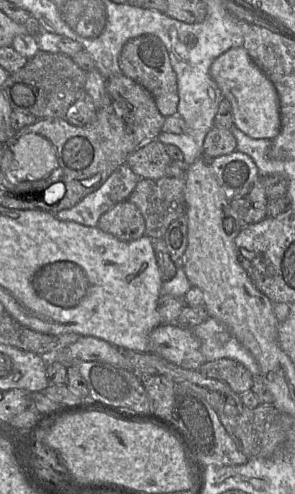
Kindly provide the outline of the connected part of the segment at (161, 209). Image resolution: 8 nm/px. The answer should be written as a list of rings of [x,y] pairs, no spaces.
[[[165,176],[158,180],[140,179],[127,200],[137,206],[145,220],[145,235],[152,238],[154,251],[168,251],[163,236],[170,224],[185,213],[184,178]]]

